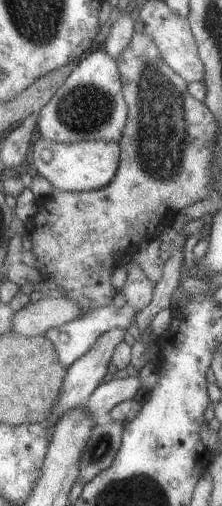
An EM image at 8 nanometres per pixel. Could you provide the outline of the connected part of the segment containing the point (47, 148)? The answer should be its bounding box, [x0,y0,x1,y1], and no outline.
[33,136,122,193]

